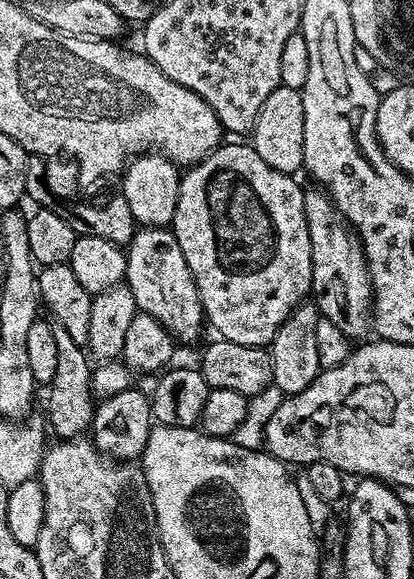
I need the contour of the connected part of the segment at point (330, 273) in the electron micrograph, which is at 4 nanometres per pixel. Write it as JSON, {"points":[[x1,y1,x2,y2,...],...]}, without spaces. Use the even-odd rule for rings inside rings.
{"points":[[320,188,305,190,303,208,307,212,307,228,311,232,311,291,312,305,316,306,318,315,331,324,335,324,350,340,365,340,371,334,373,317,373,282,369,278,369,265,365,263,365,253,361,240,347,225,328,194]]}

